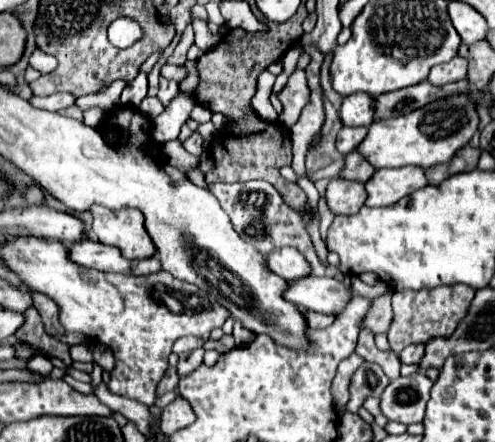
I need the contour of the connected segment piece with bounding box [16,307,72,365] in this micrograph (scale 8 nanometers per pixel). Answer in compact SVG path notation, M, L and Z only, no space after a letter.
M30 307L26 313L26 323L16 331L16 339L22 341L22 343L28 343L44 353L50 353L54 357L58 357L60 361L64 361L66 365L72 365L72 359L70 359L70 347L58 339L54 339L52 335L46 333L44 325L42 325L42 317L40 313Z

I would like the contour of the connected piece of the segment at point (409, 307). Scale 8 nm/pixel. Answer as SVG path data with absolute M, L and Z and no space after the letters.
M442 285L434 289L422 289L422 291L396 291L392 295L392 309L394 319L388 331L388 341L394 353L400 353L404 347L412 343L428 343L436 337L450 337L454 333L454 327L458 327L458 321L466 315L466 309L470 307L470 301L474 299L474 289L468 285Z

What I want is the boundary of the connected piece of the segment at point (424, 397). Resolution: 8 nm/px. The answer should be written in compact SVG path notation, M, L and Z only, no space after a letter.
M424 373L398 377L384 389L380 409L390 421L398 421L404 425L420 423L424 419L430 389L432 381Z

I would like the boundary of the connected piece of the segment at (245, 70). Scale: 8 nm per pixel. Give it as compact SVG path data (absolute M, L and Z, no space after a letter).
M302 1L302 7L296 11L296 15L284 23L268 23L270 31L268 33L244 33L242 29L232 29L230 33L226 33L222 37L222 41L206 51L198 61L196 61L196 69L200 73L200 85L198 89L194 91L196 99L200 105L204 105L206 109L210 109L212 113L222 113L228 123L224 127L224 132L218 132L210 144L209 151L212 159L214 159L214 169L206 173L206 183L216 183L216 181L224 181L224 183L234 183L234 181L250 181L250 179L264 179L268 183L272 183L278 193L282 193L282 199L286 201L286 205L290 205L294 211L302 213L304 217L308 217L308 201L306 201L306 193L296 185L296 183L290 183L286 179L280 177L280 167L282 165L288 165L292 163L292 139L290 139L290 131L282 125L282 127L276 127L274 123L270 121L264 121L260 119L258 115L254 115L250 111L250 99L256 91L256 77L272 63L276 63L286 51L288 47L292 47L300 37L302 37L302 21L306 19L308 11L304 7L304 1Z

